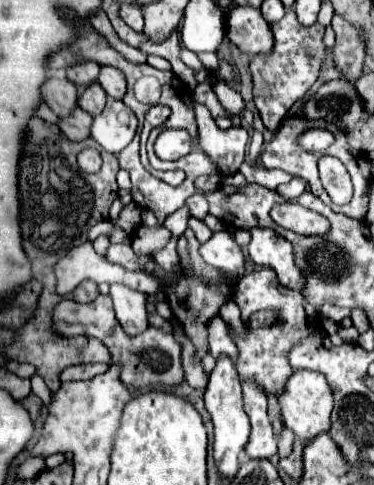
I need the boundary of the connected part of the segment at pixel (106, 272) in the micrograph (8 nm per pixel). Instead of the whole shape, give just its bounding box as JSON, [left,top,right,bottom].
[54,243,160,295]

